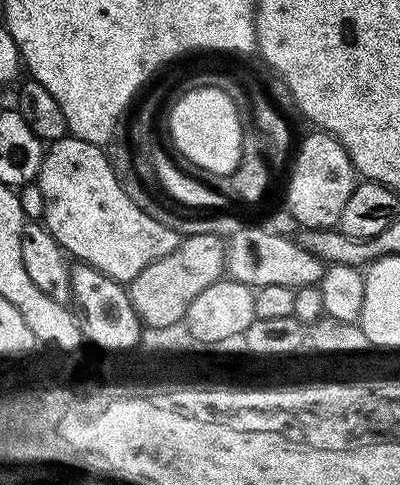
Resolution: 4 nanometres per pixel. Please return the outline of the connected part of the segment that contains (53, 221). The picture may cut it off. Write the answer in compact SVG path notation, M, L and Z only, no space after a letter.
M65 136L51 143L45 149L35 183L44 201L43 225L47 226L65 255L72 257L73 254L73 259L77 263L92 266L116 282L121 284L132 282L134 276L142 272L142 268L154 264L154 260L178 248L181 235L166 228L166 224L154 220L154 216L146 216L146 212L142 212L142 208L138 208L138 204L134 204L134 200L130 200L126 192L122 192L122 184L114 176L114 168L110 168L107 153L86 140Z

